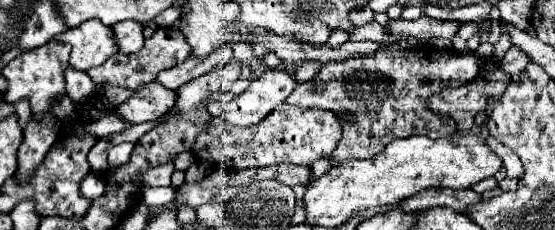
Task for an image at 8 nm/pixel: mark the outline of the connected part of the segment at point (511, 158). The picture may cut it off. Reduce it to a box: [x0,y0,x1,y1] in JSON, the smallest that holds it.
[488,137,524,179]

